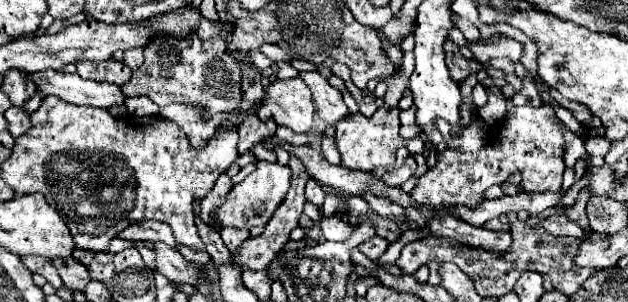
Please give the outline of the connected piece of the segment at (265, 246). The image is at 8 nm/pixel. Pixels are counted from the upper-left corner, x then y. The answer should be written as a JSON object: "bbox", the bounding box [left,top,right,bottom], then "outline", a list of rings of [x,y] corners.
{"bbox":[233,156,309,270],"outline":[[[291,156],[289,168],[291,168],[291,172],[293,172],[293,176],[291,176],[291,186],[289,186],[289,192],[287,192],[285,200],[279,204],[277,212],[273,214],[273,220],[269,220],[265,232],[263,232],[259,238],[249,238],[249,240],[245,240],[245,242],[237,248],[237,252],[233,252],[233,264],[237,264],[239,268],[253,268],[253,270],[267,268],[269,262],[271,262],[271,260],[281,252],[281,248],[287,244],[291,230],[299,224],[299,216],[301,216],[303,206],[305,206],[305,202],[307,202],[303,190],[305,190],[305,182],[309,180],[309,176],[307,176],[307,172],[305,172],[301,160],[297,160],[295,156]]]}

